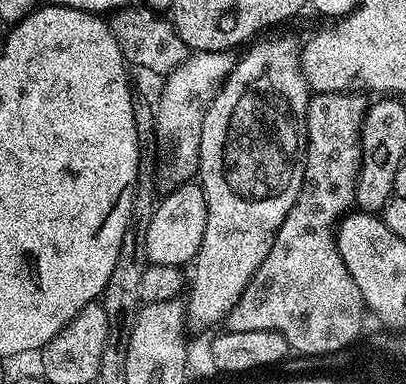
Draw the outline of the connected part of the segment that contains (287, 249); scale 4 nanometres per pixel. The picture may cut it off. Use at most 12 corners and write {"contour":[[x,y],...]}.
{"contour":[[368,99],[307,103],[303,187],[277,256],[227,313],[296,355],[354,347],[365,307],[335,232]]}

